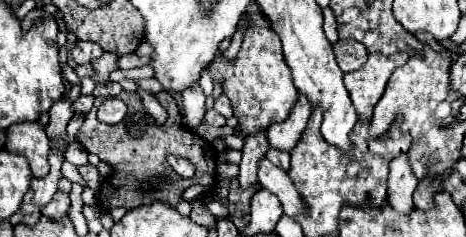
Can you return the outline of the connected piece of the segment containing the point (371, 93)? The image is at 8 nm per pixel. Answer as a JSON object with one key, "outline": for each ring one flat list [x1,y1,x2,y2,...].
{"outline":[[397,52,391,56,369,54,367,62,359,70,345,74,345,88,351,96,359,120,371,120,373,108,383,96,389,76,407,60,407,52]]}

